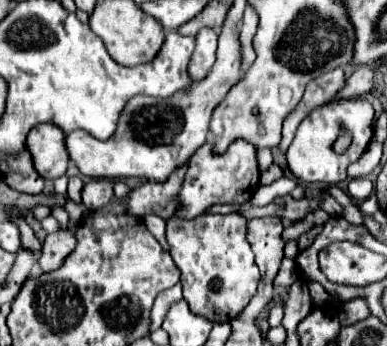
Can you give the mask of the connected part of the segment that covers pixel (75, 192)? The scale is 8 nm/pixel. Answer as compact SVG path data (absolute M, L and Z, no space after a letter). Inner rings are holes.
M71 177L69 179L69 199L73 199L75 203L81 203L81 192L83 190L84 183L81 181L81 177Z

